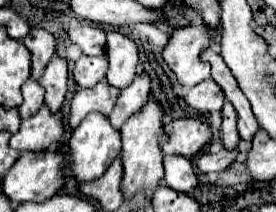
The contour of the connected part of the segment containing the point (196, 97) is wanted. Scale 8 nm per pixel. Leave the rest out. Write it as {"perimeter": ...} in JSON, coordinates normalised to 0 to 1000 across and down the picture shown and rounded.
{"perimeter":[[[768,368],[739,377],[732,396],[710,396],[703,415],[681,415],[667,443],[667,472],[688,509],[717,519],[725,538],[754,538],[775,519],[797,519],[812,491],[812,434],[775,396]]]}

